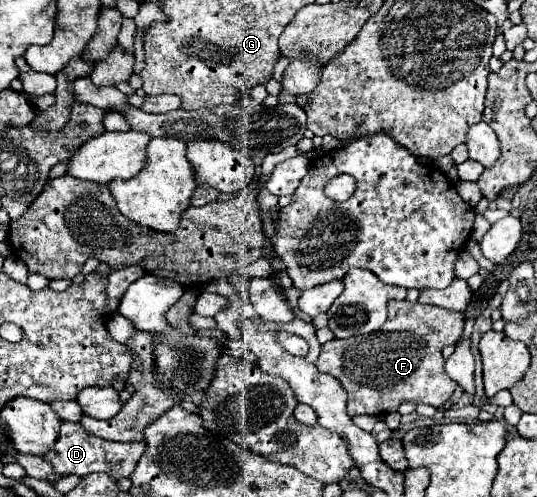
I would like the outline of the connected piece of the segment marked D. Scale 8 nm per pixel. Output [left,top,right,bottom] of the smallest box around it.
[43,423,145,481]

